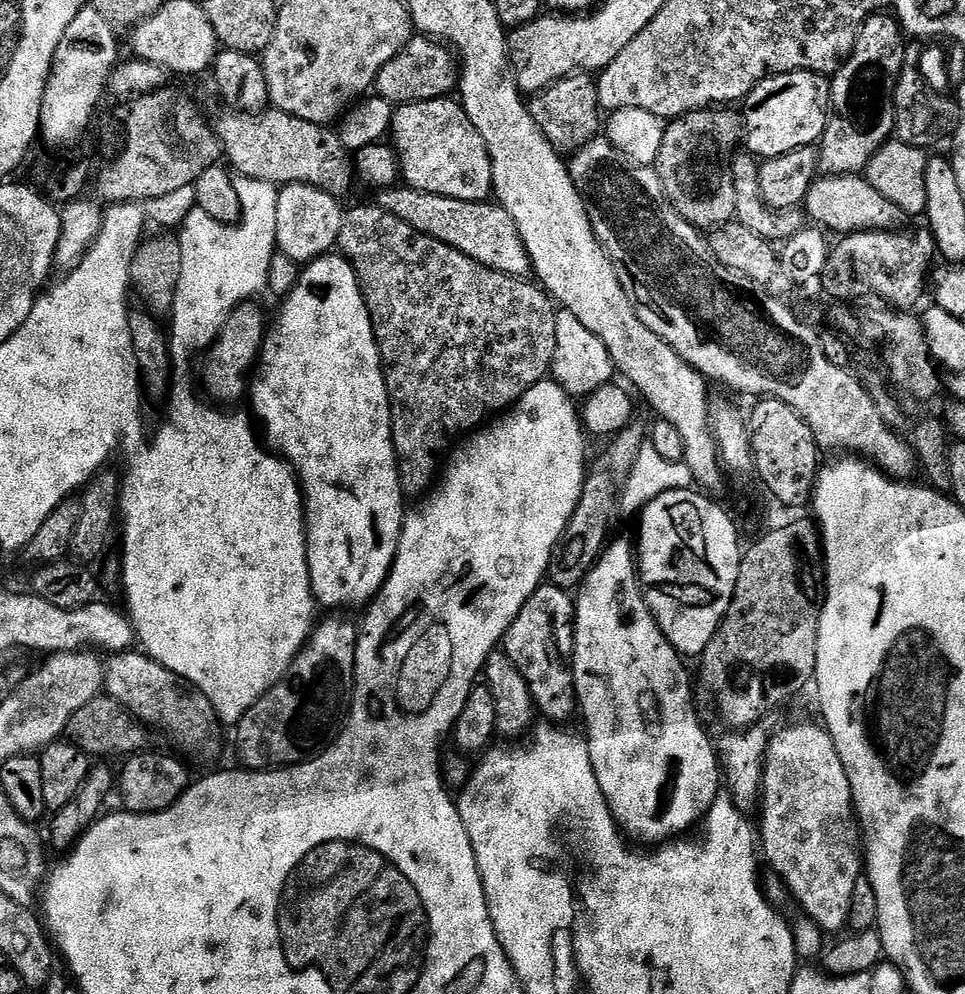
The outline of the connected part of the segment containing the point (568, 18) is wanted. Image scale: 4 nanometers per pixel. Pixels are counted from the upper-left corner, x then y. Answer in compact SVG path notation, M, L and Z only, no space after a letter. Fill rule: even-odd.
M556 14L552 16L541 15L529 24L521 24L507 37L506 48L511 53L510 60L516 63L515 87L521 93L535 94L548 87L549 84L556 83L557 80L564 79L565 76L577 74L596 74L599 68L609 67L610 62L615 61L618 44L608 40L605 44L596 44L600 32L591 24L588 18L577 18L572 14Z

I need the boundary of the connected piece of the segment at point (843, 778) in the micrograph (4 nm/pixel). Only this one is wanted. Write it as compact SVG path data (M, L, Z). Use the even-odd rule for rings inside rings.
M823 723L792 724L773 735L764 753L762 799L758 840L760 850L775 874L781 878L797 904L814 926L825 933L842 929L850 914L850 904L858 876L862 874L862 854L859 850L860 828L856 821L852 791L842 760L837 754L832 735Z

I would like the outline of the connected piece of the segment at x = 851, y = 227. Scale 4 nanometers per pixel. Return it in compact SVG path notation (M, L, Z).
M860 174L847 176L821 175L812 181L802 201L803 211L813 225L821 224L835 234L850 232L874 232L893 227L892 219L898 216L898 210L889 200L882 198L868 180Z

